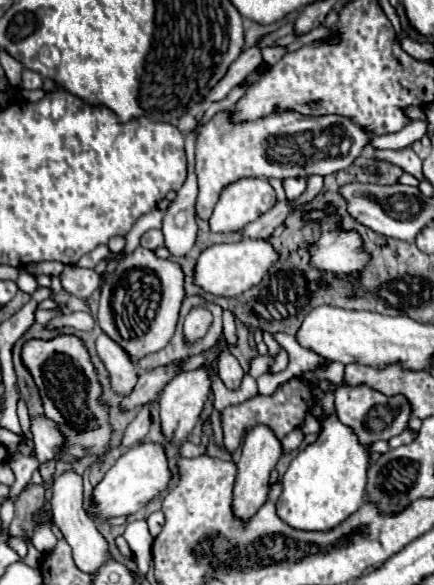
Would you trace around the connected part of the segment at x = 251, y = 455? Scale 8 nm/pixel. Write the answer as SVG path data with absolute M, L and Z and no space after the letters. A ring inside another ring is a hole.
M258 424L246 434L244 444L242 444L242 456L238 460L236 486L234 486L234 512L236 512L236 516L250 518L266 502L270 472L276 468L276 462L280 456L282 456L282 442L274 434L274 430L270 430L270 426Z

